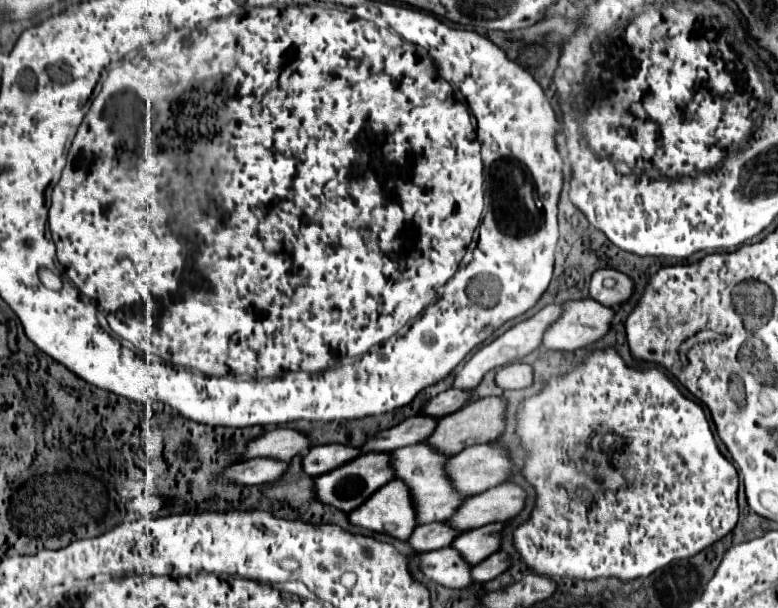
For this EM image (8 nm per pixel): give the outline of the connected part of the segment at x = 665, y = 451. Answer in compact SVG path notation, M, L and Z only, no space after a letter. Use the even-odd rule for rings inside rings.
M614 348L594 350L582 366L576 366L564 378L552 378L550 386L536 398L538 402L532 402L532 414L530 406L524 406L520 412L520 436L524 448L530 452L524 474L536 486L538 497L530 518L516 530L516 548L522 560L538 574L578 580L596 580L600 576L632 580L648 576L672 560L690 558L702 552L736 526L738 472L732 462L720 454L702 406L682 396L658 368L634 370L624 364ZM596 428L619 438L610 464L622 468L624 486L610 491L603 488L596 494L591 494L585 486L575 488L570 482L552 486L550 466L566 464L568 452L574 450L576 444L590 450L606 450L601 436L594 432ZM584 500L592 500L592 506L586 508Z

